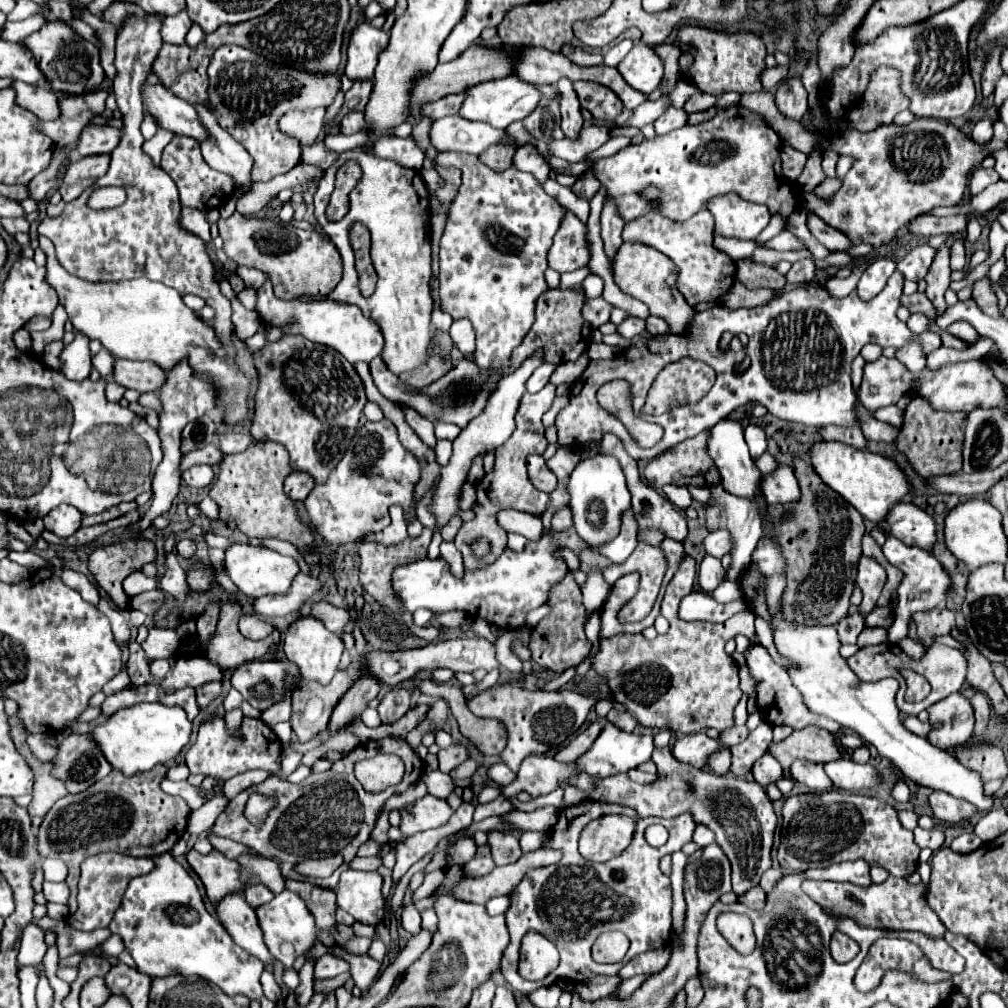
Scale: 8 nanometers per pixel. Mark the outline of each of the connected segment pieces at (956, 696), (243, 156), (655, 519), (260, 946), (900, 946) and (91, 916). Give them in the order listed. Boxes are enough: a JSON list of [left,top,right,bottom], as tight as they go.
[[927,692,973,748],[193,102,253,190],[601,434,687,542],[217,894,273,964],[855,938,947,992],[67,854,153,932]]

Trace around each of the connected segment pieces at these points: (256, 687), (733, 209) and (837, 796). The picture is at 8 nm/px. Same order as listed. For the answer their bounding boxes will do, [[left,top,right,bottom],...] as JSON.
[[231,658,301,712],[707,194,771,240],[779,790,921,878]]

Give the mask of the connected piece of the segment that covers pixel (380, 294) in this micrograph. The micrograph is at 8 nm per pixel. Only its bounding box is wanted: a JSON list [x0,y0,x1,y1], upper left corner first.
[315,148,433,376]

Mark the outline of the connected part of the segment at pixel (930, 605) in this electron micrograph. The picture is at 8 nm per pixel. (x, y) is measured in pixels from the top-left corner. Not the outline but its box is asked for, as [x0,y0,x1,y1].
[883,534,953,644]

